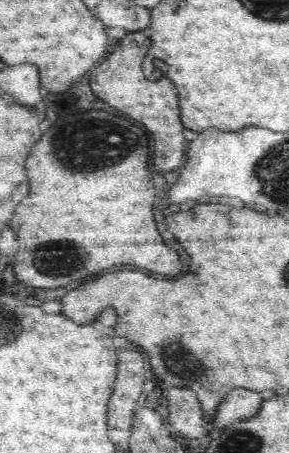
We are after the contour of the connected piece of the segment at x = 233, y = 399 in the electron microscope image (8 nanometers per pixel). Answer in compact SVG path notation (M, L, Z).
M248 389L230 391L226 395L226 399L214 411L208 427L210 429L228 427L232 423L240 421L240 419L250 419L260 409L260 403L262 403L262 397L256 391L248 391Z

